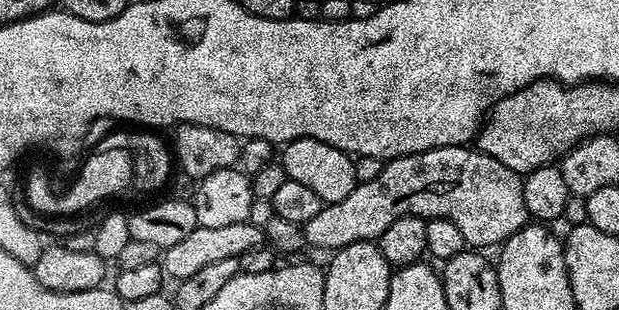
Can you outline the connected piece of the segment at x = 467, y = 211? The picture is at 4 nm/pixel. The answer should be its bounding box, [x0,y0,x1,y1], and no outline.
[302,146,529,250]

